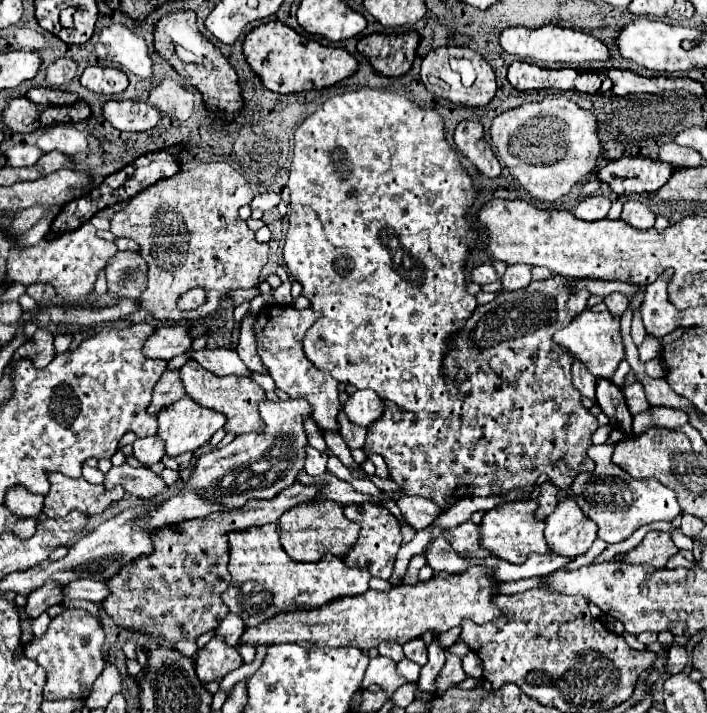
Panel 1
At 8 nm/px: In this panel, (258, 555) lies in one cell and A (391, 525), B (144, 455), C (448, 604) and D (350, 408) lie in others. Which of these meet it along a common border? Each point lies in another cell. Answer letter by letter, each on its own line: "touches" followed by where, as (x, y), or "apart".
A: touches (355, 566)
B: apart
C: touches (307, 607)
D: apart

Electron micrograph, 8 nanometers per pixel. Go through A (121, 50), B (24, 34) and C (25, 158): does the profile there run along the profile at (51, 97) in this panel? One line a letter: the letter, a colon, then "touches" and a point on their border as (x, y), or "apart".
A: apart
B: apart
C: apart

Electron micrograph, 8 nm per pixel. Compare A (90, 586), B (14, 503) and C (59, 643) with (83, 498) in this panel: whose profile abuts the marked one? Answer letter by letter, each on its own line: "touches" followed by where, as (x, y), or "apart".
A: apart
B: touches (42, 506)
C: apart

